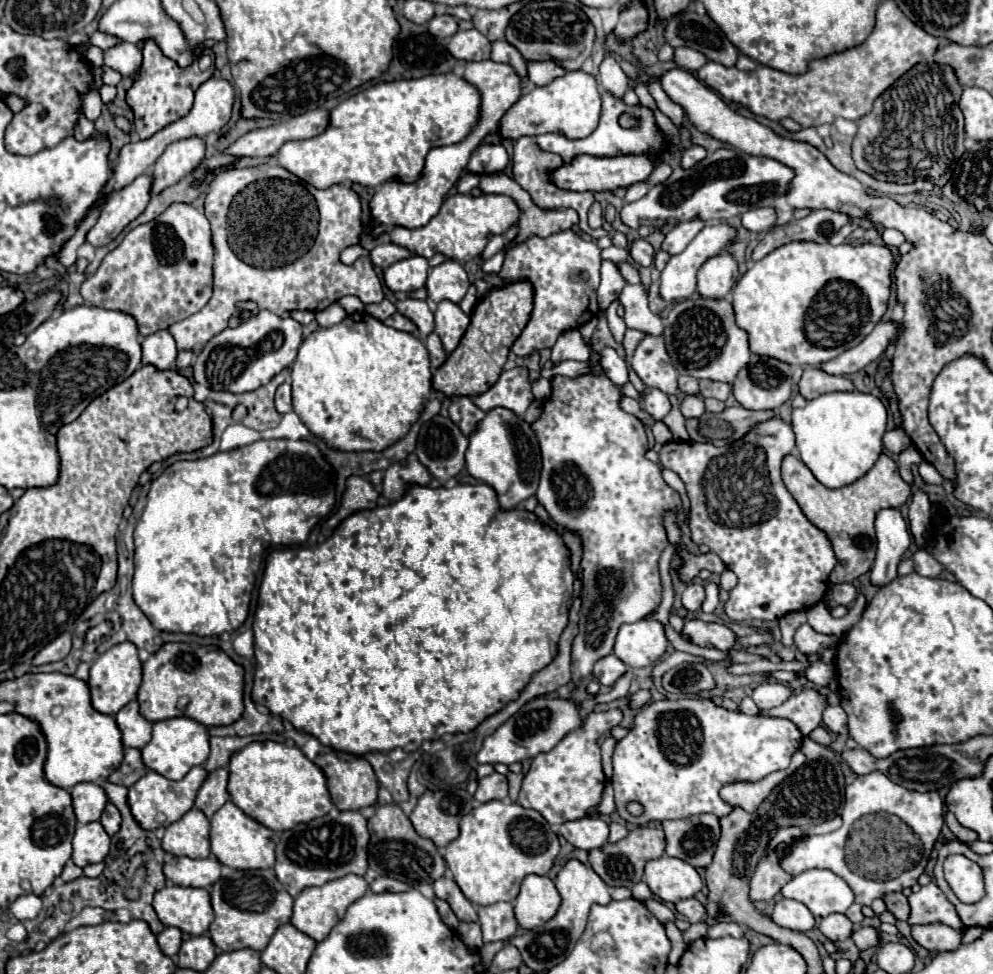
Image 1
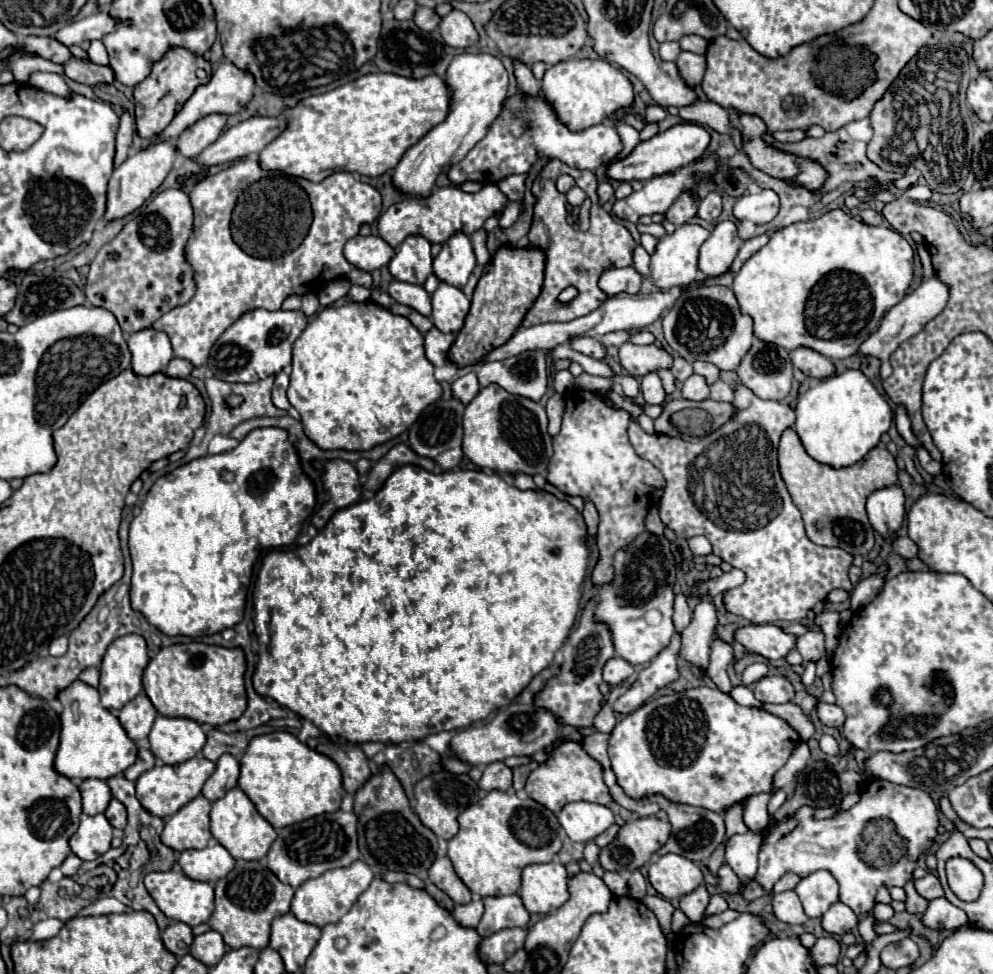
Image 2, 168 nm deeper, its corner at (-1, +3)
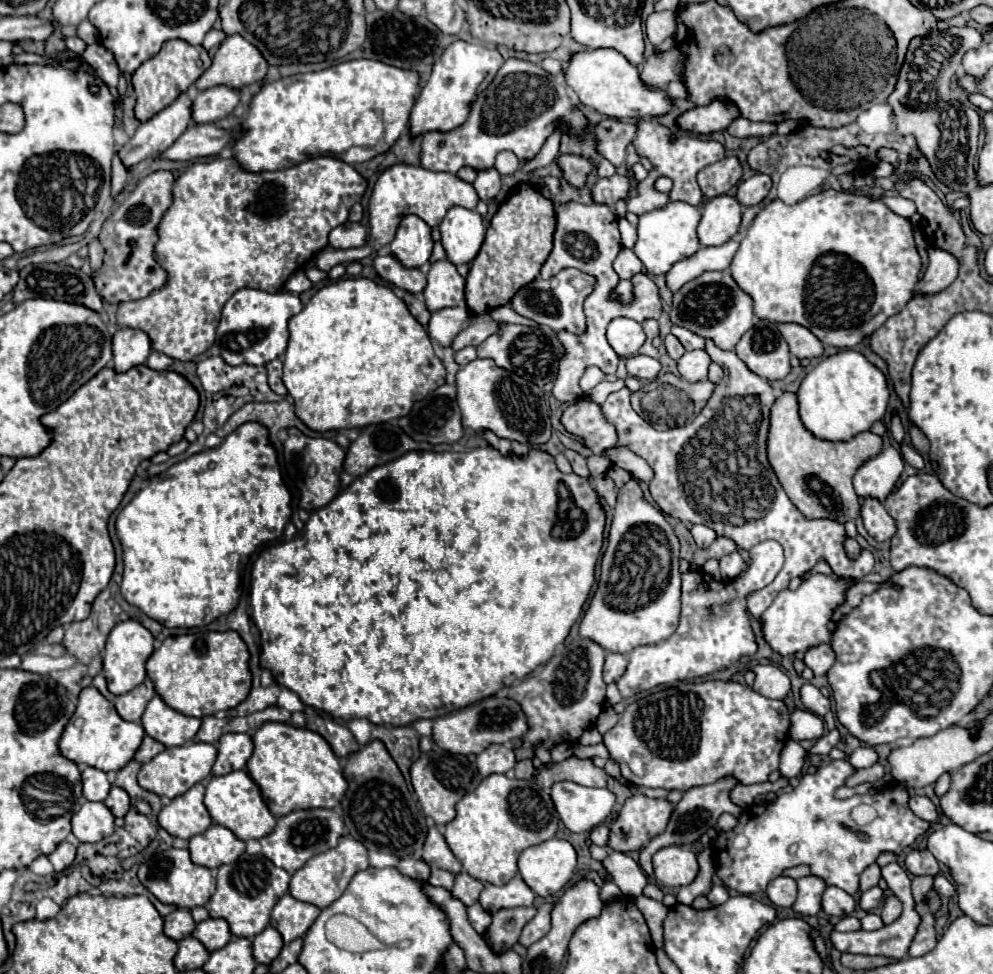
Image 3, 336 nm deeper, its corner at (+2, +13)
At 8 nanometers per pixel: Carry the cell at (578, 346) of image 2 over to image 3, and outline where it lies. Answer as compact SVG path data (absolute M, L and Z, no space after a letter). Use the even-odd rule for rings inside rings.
M562 269L558 275L550 279L536 277L530 285L518 289L518 293L510 299L510 307L520 313L522 317L532 319L538 325L546 325L554 331L568 329L572 333L586 331L586 317L584 317L584 299L594 291L594 277L582 273L580 269Z

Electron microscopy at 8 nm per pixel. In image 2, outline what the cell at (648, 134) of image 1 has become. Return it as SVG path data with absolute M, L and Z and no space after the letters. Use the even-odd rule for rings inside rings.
M517 91L503 103L503 111L489 127L487 135L467 153L463 161L459 161L449 169L449 179L455 185L461 185L463 181L479 181L485 185L485 183L499 183L507 175L523 175L525 141L535 151L535 159L555 157L567 163L569 167L589 169L589 171L595 171L597 167L613 161L623 151L623 143L615 127L599 123L585 131L571 133L565 125L557 121L553 109L549 107L547 101L543 101L541 95L537 99L531 99L531 97L521 97L521 93ZM525 121L529 121L529 131L525 131Z

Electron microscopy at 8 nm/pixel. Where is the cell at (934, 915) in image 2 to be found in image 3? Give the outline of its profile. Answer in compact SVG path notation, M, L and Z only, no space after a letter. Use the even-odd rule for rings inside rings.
M936 875L934 877L934 889L942 895L942 897L952 897L956 893L952 881L946 875Z

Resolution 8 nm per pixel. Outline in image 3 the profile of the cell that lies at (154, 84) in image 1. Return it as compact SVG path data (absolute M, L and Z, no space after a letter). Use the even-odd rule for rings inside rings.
M170 39L162 45L160 53L146 59L138 71L132 75L132 86L135 91L138 101L136 101L136 107L134 107L134 113L136 113L136 119L138 121L148 121L150 117L154 117L158 111L162 111L164 107L168 107L182 91L186 91L202 73L204 73L204 67L200 69L196 65L198 59L204 59L206 65L208 65L208 53L204 47L194 47L182 39Z

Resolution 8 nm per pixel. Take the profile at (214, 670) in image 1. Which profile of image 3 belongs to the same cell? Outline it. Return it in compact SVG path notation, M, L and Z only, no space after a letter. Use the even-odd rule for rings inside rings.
M206 631L164 639L160 649L156 649L148 659L146 671L168 707L184 715L206 717L218 711L234 709L248 697L252 687L248 661L248 647L236 631Z

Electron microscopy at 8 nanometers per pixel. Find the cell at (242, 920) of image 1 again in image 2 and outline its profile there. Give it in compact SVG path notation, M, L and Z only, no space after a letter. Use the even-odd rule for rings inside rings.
M237 861L235 869L215 883L215 911L209 925L223 935L225 945L231 949L265 949L269 945L271 921L289 913L293 895L295 889L281 883L261 861Z

